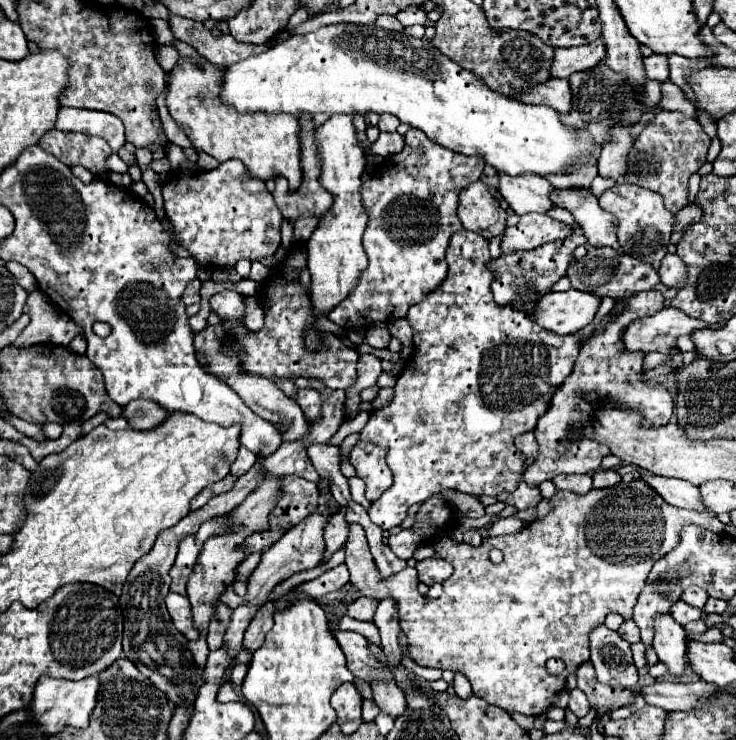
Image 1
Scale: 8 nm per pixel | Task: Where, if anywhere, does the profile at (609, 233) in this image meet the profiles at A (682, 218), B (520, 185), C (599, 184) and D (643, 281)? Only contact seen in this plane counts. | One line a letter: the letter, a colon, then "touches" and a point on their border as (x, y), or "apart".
A: apart
B: touches (549, 198)
C: touches (593, 193)
D: touches (606, 245)

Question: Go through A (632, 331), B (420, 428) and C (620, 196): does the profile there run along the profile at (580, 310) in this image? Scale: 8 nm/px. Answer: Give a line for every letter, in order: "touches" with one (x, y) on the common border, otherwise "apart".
A: apart
B: touches (549, 329)
C: apart

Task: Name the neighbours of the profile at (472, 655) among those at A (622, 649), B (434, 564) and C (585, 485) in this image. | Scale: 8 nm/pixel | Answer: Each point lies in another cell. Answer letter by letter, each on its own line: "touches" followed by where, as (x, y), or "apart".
A: touches (588, 640)
B: touches (451, 565)
C: touches (575, 493)

